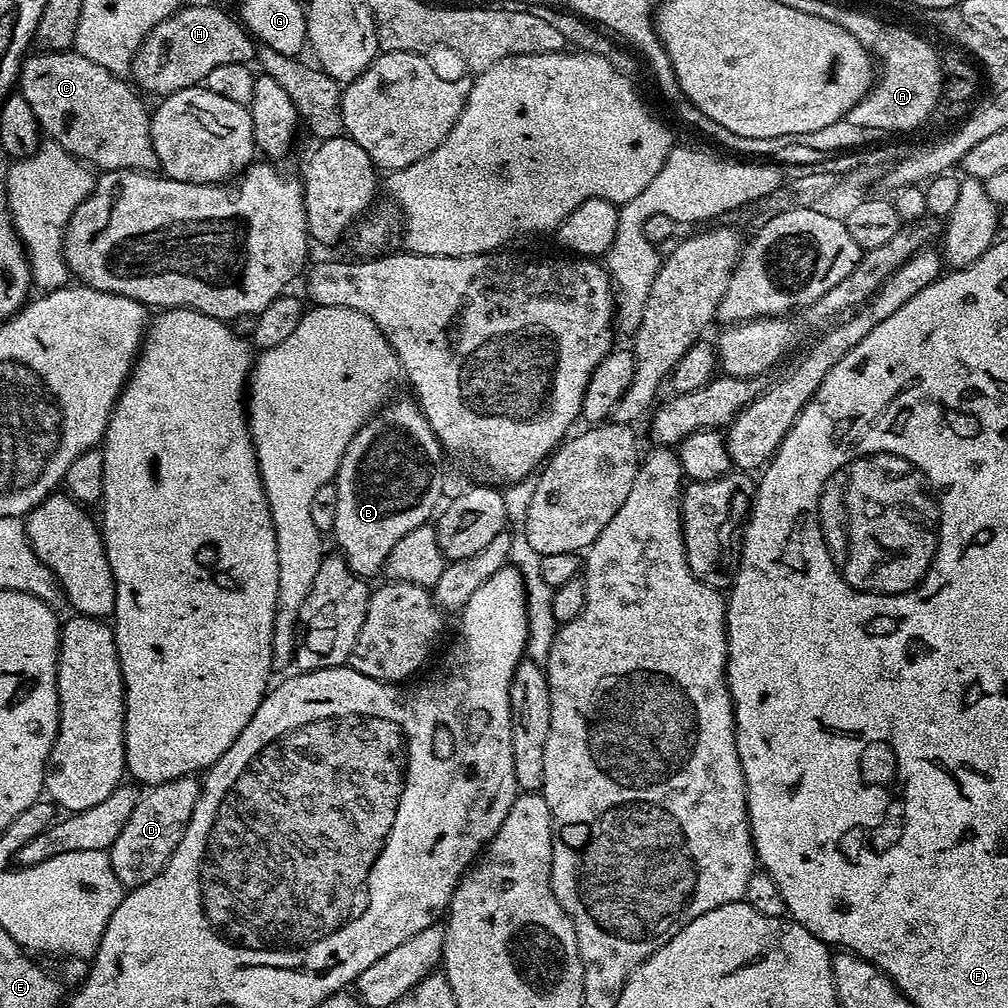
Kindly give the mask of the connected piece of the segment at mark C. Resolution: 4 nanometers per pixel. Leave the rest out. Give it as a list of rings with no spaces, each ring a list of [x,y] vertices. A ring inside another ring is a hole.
[[[36,50],[25,55],[24,63],[20,65],[18,95],[26,98],[26,102],[30,102],[30,110],[34,110],[34,118],[38,118],[41,133],[51,143],[62,146],[62,150],[69,152],[76,160],[100,172],[134,170],[155,173],[160,163],[158,154],[154,154],[154,142],[150,134],[152,125],[150,108],[140,101],[141,93],[128,80],[127,82],[106,66],[90,62],[90,58],[75,50],[66,52]]]

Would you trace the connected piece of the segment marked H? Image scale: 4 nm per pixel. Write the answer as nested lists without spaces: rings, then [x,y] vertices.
[[[192,4],[181,6],[172,15],[168,16],[151,31],[144,40],[142,47],[136,52],[130,69],[133,81],[143,90],[165,96],[180,89],[192,88],[201,85],[210,74],[211,70],[229,62],[235,64],[248,64],[257,57],[258,46],[255,39],[240,23],[237,17],[212,4]]]

